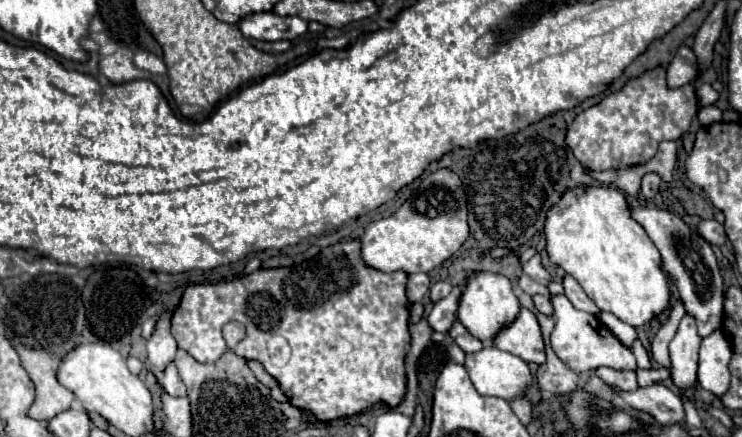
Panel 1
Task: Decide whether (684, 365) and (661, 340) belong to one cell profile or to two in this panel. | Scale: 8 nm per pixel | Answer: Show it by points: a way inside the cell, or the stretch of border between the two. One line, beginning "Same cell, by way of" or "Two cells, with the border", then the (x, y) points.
Two cells, with the border (671, 369), (669, 345), (672, 341), (672, 338), (674, 338), (676, 332), (678, 331), (681, 319), (684, 318), (684, 316), (686, 315)

